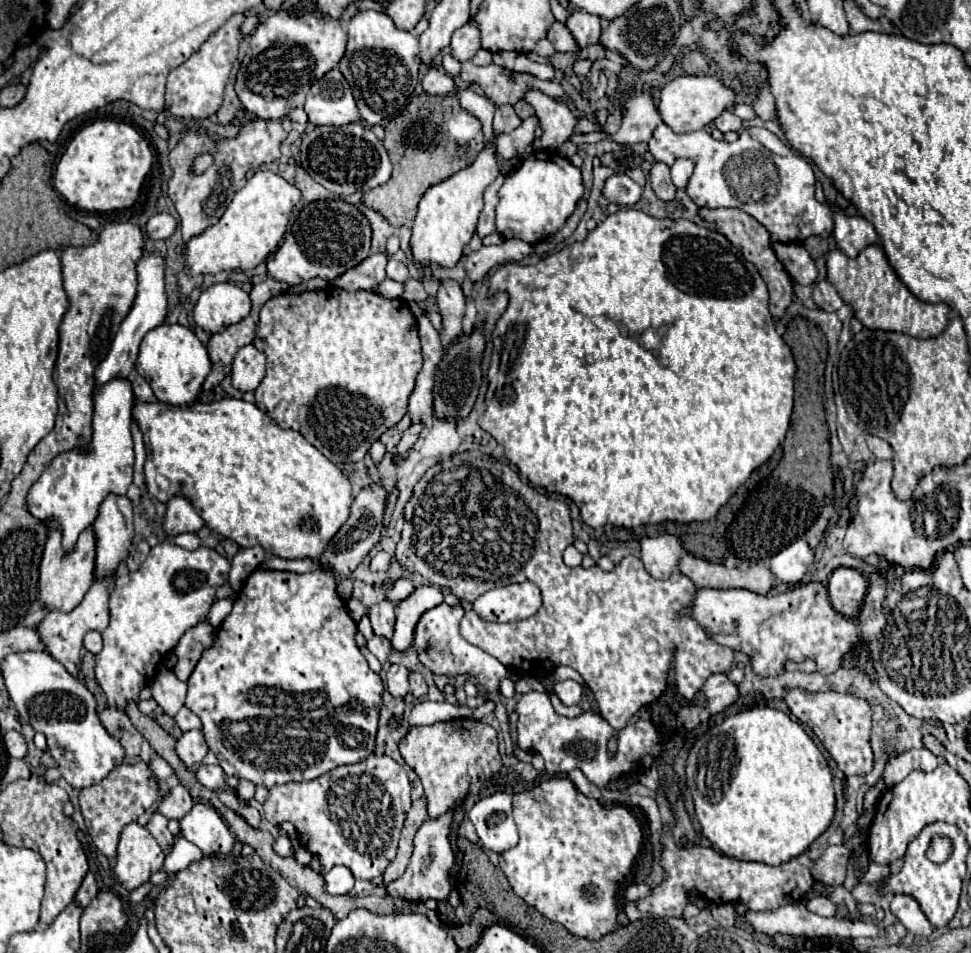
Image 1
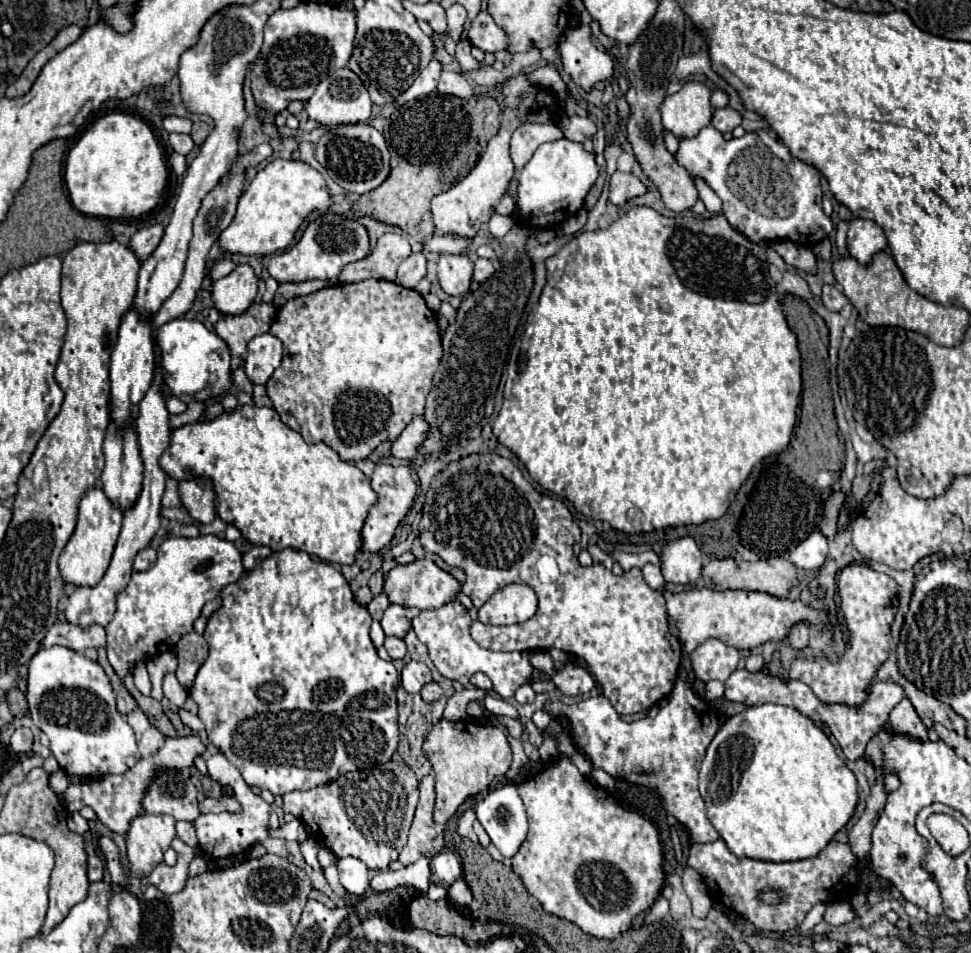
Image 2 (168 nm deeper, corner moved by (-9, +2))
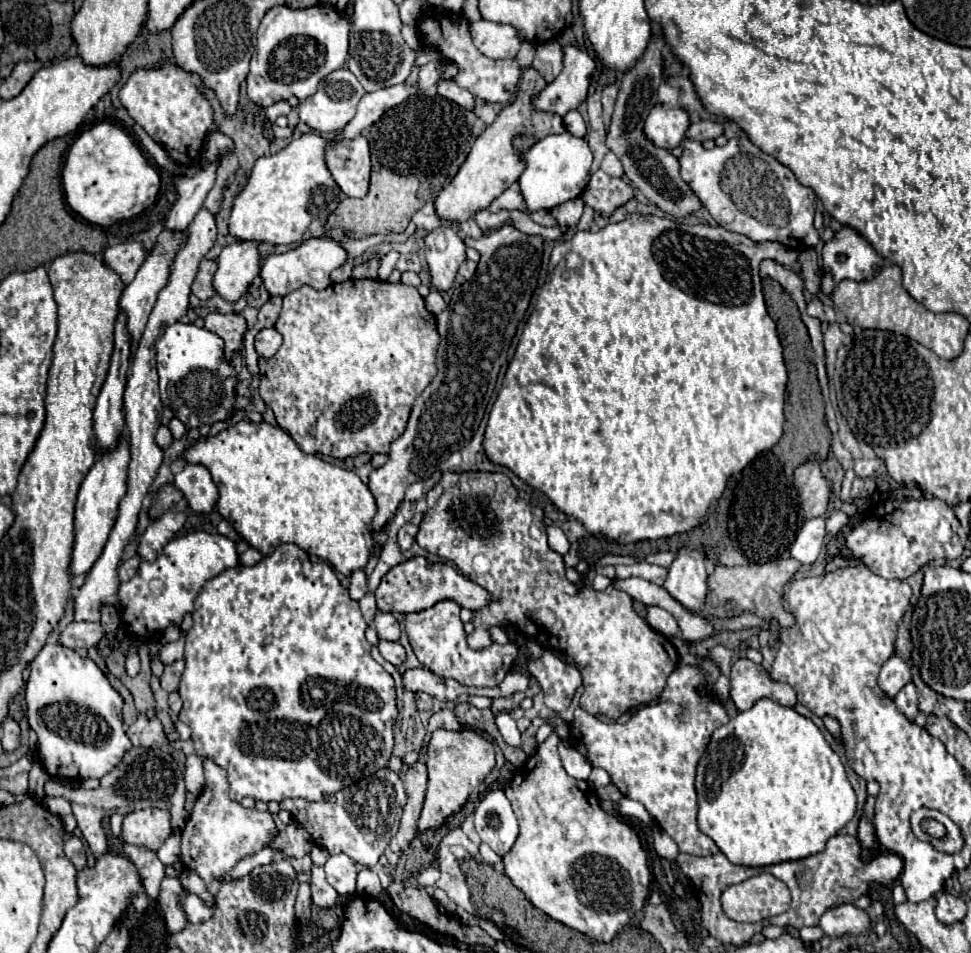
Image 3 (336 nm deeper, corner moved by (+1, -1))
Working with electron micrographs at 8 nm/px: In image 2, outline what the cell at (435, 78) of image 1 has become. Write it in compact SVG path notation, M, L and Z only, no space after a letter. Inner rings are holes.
M442 71L438 91L446 93L446 95L462 97L462 99L472 97L472 87L470 87L468 79L462 73L452 73L452 71Z

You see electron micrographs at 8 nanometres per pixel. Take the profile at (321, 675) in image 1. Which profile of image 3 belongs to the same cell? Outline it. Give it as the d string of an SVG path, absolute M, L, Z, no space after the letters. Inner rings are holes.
M280 544L270 556L264 556L254 566L236 566L224 570L216 578L210 578L198 594L196 604L198 606L194 612L194 626L186 634L186 670L182 674L178 690L182 698L182 710L178 718L180 722L190 726L196 754L214 760L220 768L228 772L230 794L236 802L246 796L262 802L282 802L286 798L304 798L308 802L320 802L340 792L344 786L350 786L360 778L368 778L376 770L388 766L394 748L394 724L398 716L394 678L372 658L372 646L364 636L368 624L362 618L358 602L350 598L348 590L340 584L328 562L312 562L312 558L296 544Z

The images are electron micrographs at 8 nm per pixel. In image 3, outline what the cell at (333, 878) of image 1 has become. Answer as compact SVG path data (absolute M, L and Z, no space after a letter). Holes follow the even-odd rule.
M346 854L330 856L324 864L326 880L338 894L356 892L356 864Z

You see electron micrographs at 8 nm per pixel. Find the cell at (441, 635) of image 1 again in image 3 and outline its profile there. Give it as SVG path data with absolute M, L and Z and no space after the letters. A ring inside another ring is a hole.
M440 600L432 608L408 614L406 632L410 638L412 650L416 658L422 662L422 666L426 666L428 670L432 670L442 678L454 678L466 686L478 686L478 688L498 686L504 680L506 672L512 668L512 662L518 654L512 642L506 642L506 644L492 642L486 648L472 650L466 642L466 632L460 620L460 604L456 604L454 600Z

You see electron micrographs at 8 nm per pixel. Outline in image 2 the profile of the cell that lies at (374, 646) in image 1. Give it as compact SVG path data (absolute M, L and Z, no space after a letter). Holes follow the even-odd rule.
M386 637L384 647L386 647L386 651L388 651L388 655L390 655L392 659L402 659L402 657L406 655L406 645L404 645L404 641L398 639L398 637Z

